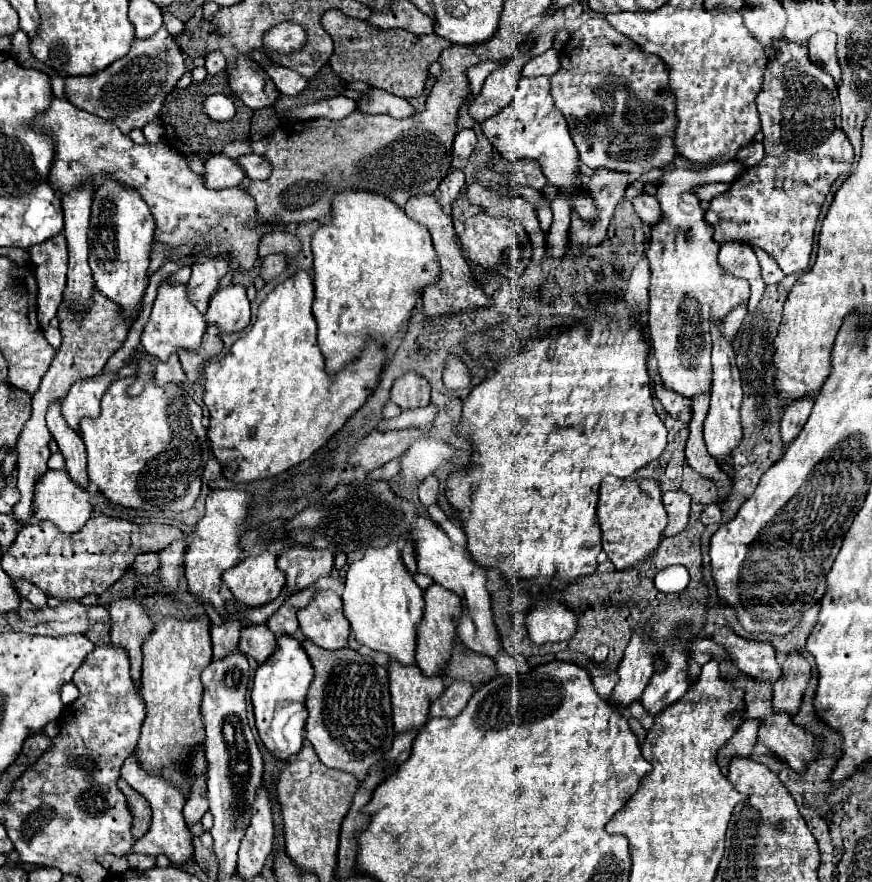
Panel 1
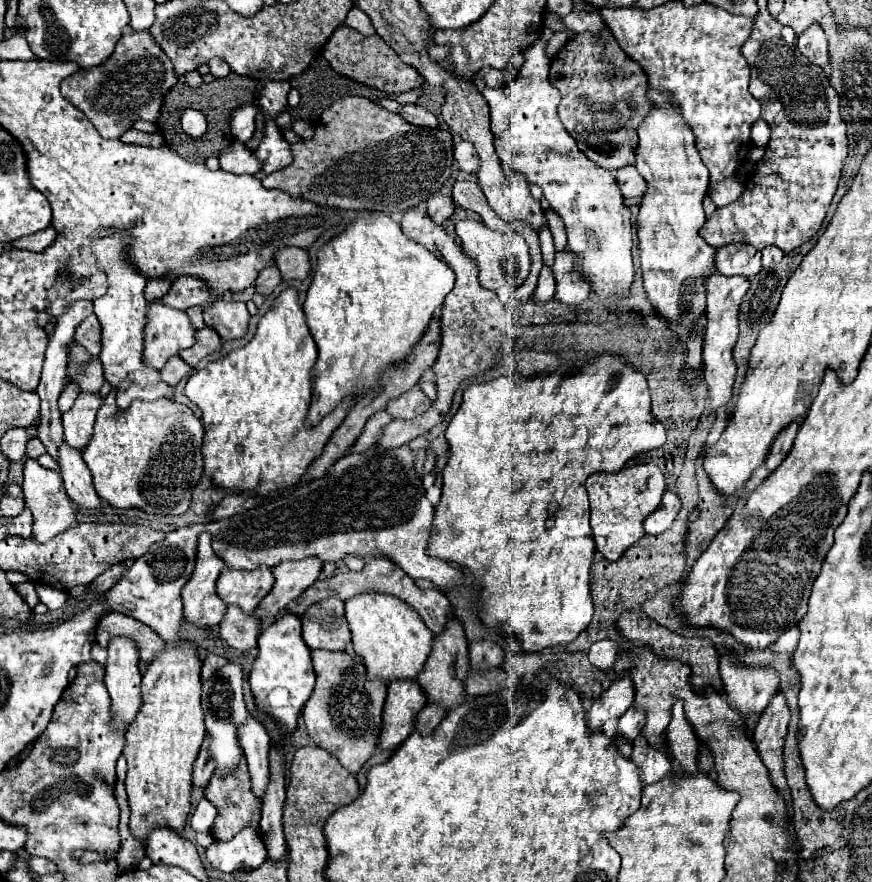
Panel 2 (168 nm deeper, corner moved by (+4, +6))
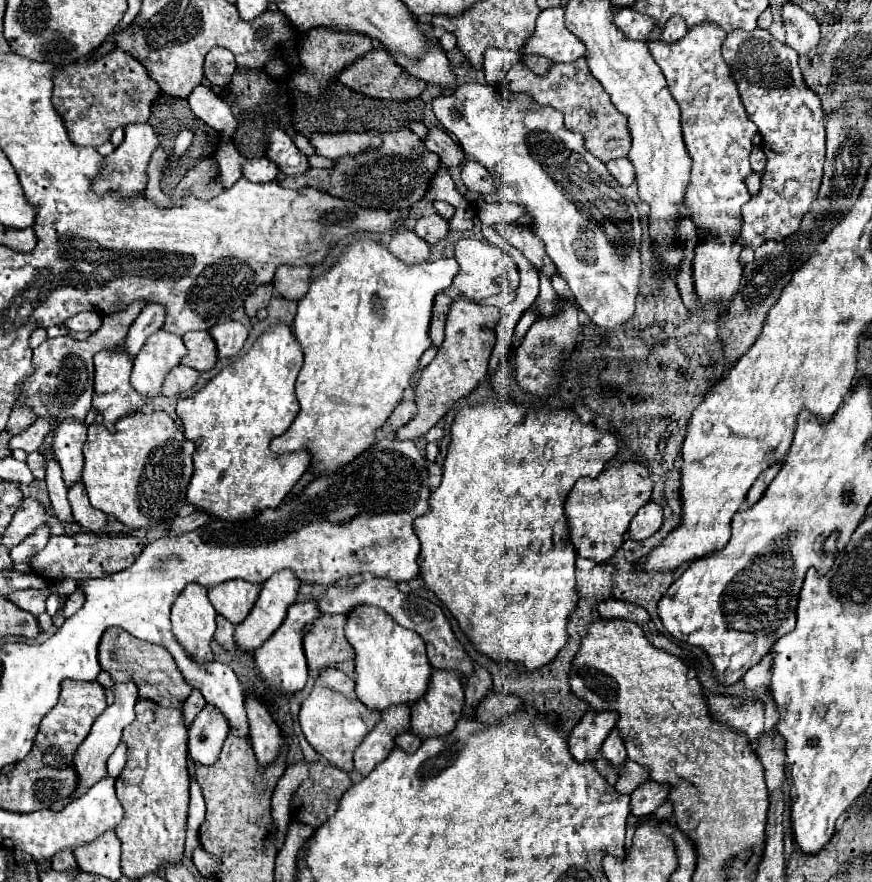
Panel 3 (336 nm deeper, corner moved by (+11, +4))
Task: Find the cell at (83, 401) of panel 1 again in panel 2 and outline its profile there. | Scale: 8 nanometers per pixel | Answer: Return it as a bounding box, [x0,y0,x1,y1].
[62,393,102,451]

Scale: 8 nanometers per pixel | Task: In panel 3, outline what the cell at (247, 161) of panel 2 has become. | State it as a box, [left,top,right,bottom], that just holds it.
[243,157,279,183]

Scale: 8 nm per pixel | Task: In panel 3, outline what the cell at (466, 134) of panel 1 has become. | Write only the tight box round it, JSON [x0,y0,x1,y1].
[461,159,495,193]

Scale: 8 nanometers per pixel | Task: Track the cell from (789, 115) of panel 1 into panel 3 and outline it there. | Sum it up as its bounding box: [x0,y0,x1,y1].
[721,29,825,247]

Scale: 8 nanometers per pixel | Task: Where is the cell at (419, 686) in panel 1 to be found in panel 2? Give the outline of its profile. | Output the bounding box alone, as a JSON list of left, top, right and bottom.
[376,681,426,751]

